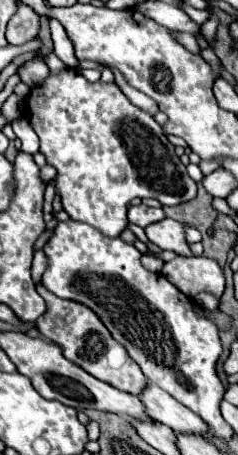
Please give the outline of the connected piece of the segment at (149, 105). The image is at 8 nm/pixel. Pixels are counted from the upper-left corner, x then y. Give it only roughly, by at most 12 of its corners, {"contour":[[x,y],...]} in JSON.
{"contour":[[112,67],[115,83],[134,105],[152,116],[159,111],[153,99],[131,87]]}

